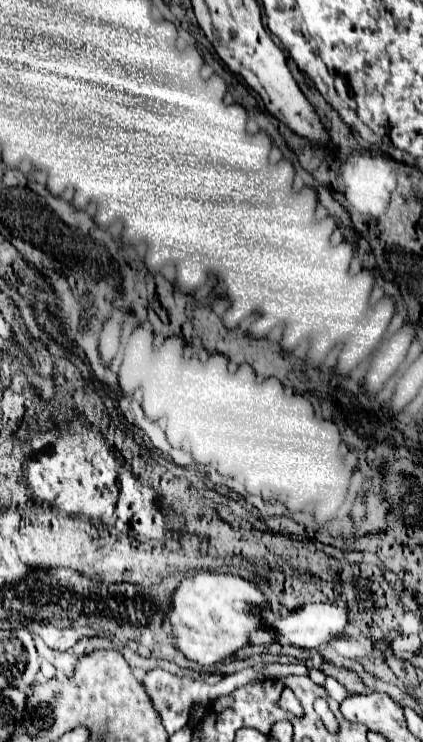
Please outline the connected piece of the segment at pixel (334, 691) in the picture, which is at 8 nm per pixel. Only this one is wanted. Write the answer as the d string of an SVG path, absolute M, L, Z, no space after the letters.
M327 678L325 684L323 684L323 688L325 688L327 694L333 696L337 702L343 702L343 700L347 698L347 690L345 690L345 688L341 686L341 682L337 682L335 678Z

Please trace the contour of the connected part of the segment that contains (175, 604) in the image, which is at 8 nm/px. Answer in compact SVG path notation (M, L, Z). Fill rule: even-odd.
M199 572L191 578L185 578L169 598L165 608L165 622L171 624L173 646L185 654L187 660L201 666L213 666L231 658L239 648L247 644L247 634L261 630L259 610L267 608L263 592L249 580L243 580L233 574L215 574ZM181 624L199 624L199 626L181 626ZM225 632L239 634L237 638L219 638Z

